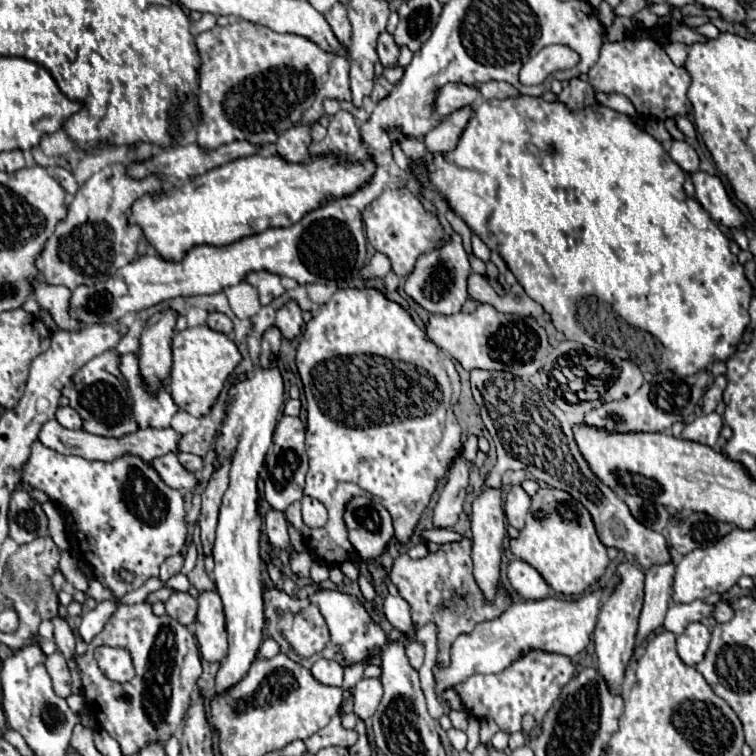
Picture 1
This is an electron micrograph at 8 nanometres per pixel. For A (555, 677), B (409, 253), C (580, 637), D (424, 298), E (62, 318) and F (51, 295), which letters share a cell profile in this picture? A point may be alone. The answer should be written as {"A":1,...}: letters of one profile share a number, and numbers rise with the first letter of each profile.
{"A":1,"B":2,"C":3,"D":4,"E":5,"F":5}

